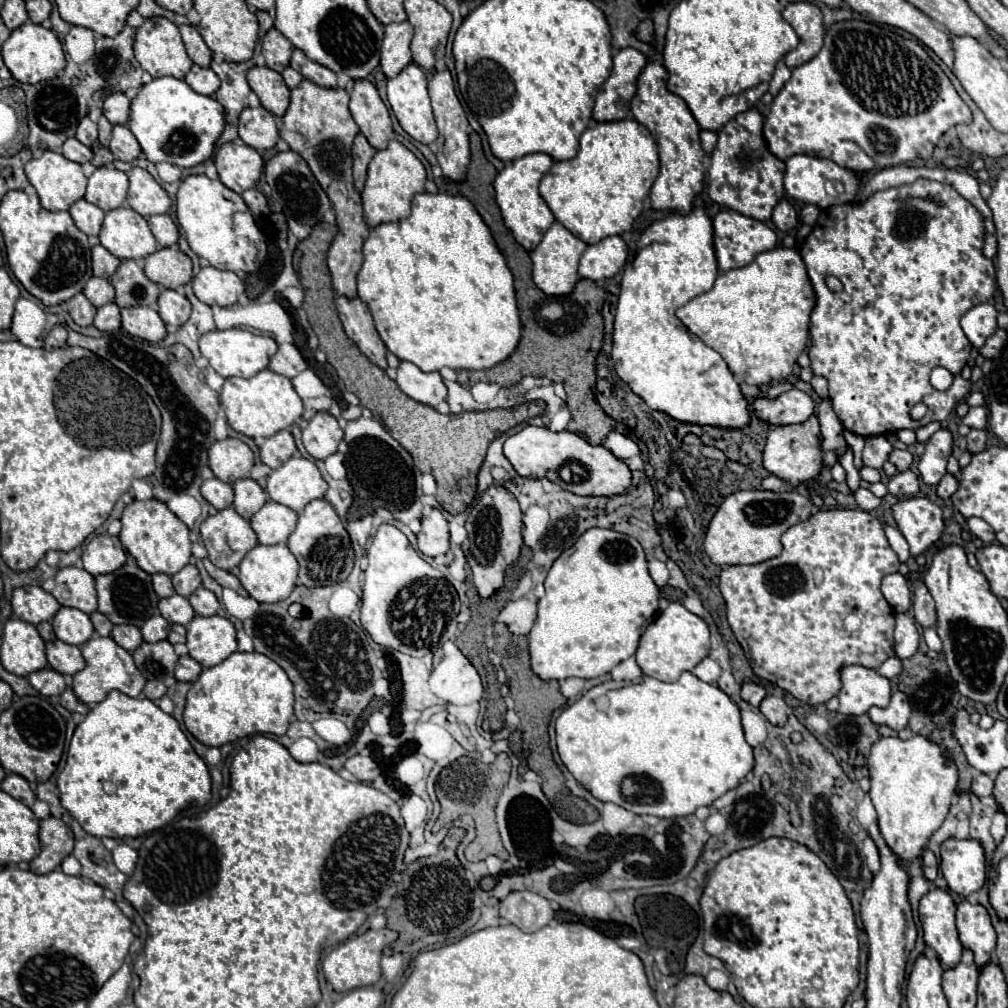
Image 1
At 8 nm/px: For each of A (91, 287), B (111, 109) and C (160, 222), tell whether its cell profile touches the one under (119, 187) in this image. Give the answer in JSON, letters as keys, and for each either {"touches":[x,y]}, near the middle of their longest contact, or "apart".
{"A":"apart","B":"apart","C":"apart"}

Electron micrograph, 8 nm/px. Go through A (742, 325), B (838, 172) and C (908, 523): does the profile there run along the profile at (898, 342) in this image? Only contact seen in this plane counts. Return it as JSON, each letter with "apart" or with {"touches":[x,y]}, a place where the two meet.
{"A":{"touches":[814,295]},"B":{"touches":[837,204]},"C":"apart"}

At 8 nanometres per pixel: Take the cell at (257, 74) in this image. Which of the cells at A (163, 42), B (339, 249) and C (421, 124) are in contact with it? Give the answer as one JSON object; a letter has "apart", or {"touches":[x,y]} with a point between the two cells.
{"A":"apart","B":{"touches":[288,105]},"C":"apart"}

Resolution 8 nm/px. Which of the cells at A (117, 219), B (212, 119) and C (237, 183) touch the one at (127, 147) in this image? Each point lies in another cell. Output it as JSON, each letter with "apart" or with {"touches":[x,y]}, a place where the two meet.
{"A":"apart","B":{"touches":[135,137]},"C":"apart"}

